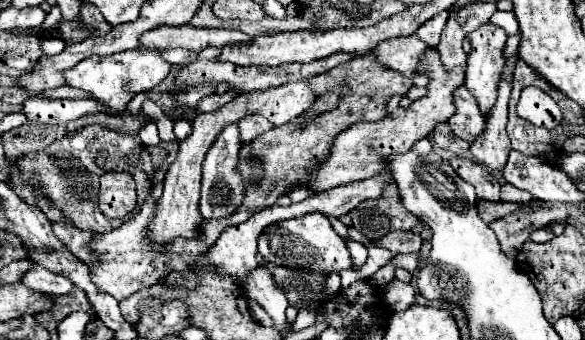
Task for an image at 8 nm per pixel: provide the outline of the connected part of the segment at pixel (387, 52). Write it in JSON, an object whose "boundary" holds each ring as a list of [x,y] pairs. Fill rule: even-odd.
{"boundary":[[[412,34],[412,36],[400,36],[400,38],[380,42],[374,50],[370,50],[370,54],[384,68],[394,70],[398,74],[406,74],[406,78],[410,78],[414,86],[426,86],[428,78],[414,72],[426,48],[428,46],[416,34]]]}

